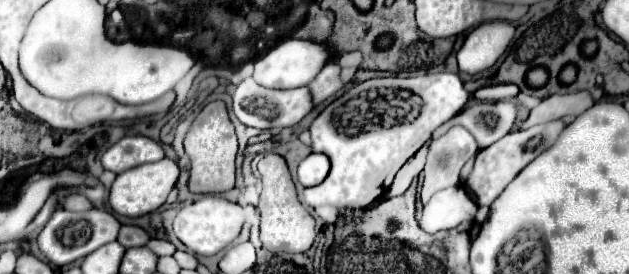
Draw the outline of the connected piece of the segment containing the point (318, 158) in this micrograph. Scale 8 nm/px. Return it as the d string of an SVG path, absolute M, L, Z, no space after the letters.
M310 154L298 166L298 180L302 186L318 186L330 172L330 160L326 154Z

